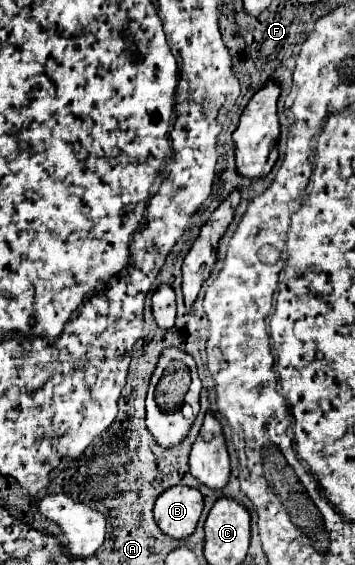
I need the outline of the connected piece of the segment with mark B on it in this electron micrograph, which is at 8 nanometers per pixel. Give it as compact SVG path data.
M174 485L158 497L154 505L154 519L166 535L184 539L194 533L202 505L204 497L198 489L188 485Z

